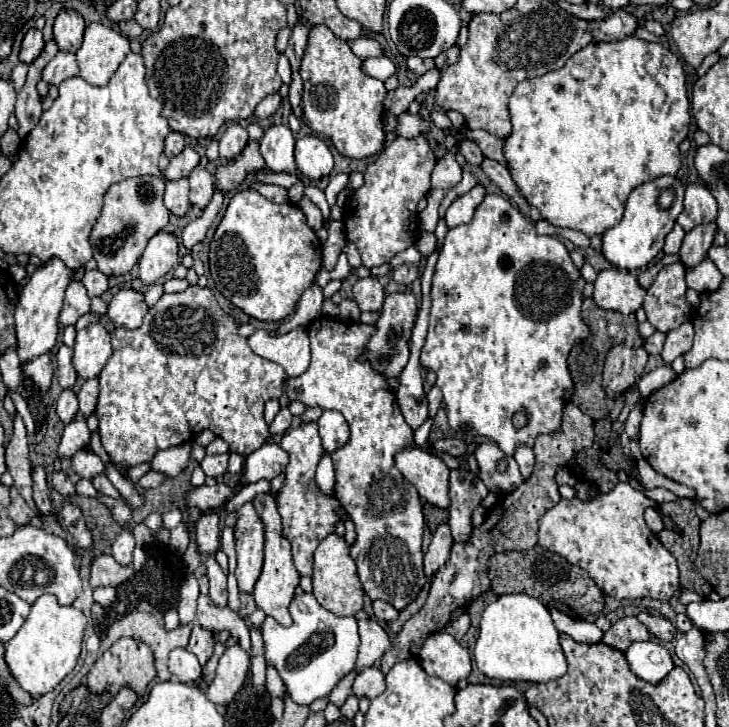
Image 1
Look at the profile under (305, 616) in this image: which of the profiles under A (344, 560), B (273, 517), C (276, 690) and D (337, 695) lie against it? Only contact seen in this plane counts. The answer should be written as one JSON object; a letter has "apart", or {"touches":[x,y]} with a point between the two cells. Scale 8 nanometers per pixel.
{"A":{"touches":[328,609]},"B":{"touches":[289,614]},"C":{"touches":[280,677]},"D":{"touches":[339,681]}}

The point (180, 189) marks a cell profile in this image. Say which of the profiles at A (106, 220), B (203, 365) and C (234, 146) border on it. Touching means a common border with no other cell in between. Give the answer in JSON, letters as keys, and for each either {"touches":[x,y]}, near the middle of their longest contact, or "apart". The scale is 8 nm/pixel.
{"A":{"touches":[163,199]},"B":"apart","C":"apart"}

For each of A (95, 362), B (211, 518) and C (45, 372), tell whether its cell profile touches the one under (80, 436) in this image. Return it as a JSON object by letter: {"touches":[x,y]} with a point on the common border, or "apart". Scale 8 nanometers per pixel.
{"A":"apart","B":"apart","C":"apart"}

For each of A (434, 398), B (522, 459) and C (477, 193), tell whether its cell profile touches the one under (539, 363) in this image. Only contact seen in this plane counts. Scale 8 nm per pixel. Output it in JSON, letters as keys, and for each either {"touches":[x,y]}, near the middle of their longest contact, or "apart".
{"A":{"touches":[441,394]},"B":{"touches":[521,444]},"C":{"touches":[472,216]}}

